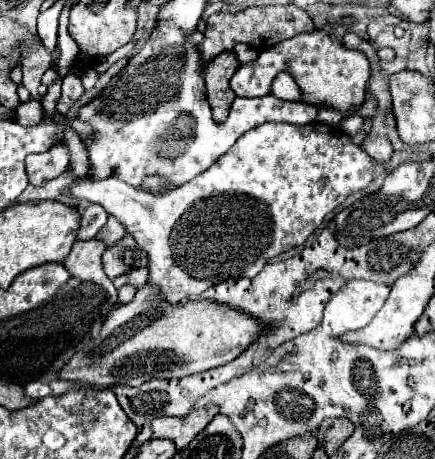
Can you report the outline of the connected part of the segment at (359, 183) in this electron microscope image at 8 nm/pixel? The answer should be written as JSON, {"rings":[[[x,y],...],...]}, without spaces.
{"rings":[[[268,122],[242,134],[238,142],[206,172],[170,190],[170,198],[156,198],[154,194],[124,184],[118,178],[80,178],[66,188],[66,194],[76,200],[100,204],[110,216],[118,218],[118,222],[126,226],[126,232],[134,236],[138,248],[148,254],[148,284],[158,286],[160,296],[168,304],[180,304],[182,300],[200,296],[204,290],[224,280],[254,278],[270,258],[304,244],[328,212],[340,206],[352,192],[366,188],[372,180],[372,158],[340,128],[320,122],[306,126]]]}

